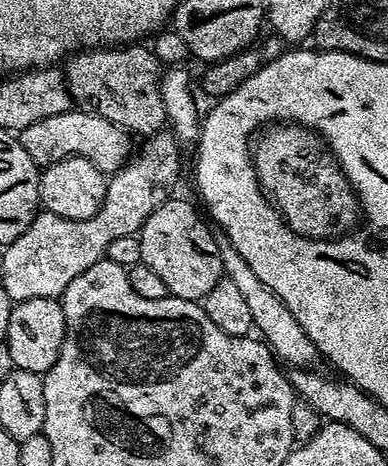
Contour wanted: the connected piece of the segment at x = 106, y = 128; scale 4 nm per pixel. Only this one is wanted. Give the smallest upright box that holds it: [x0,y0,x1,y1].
[18,109,134,173]

